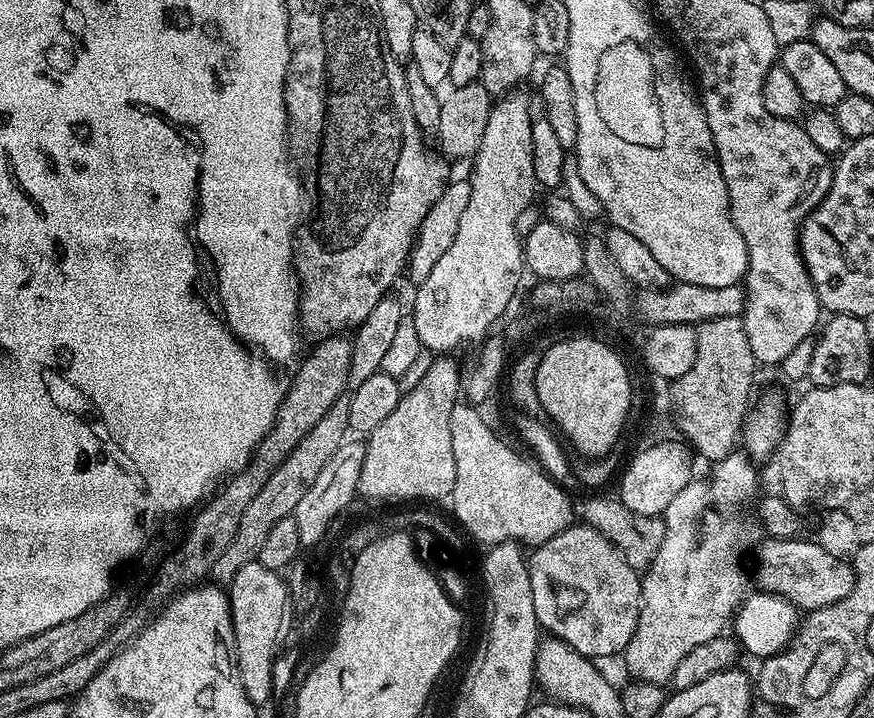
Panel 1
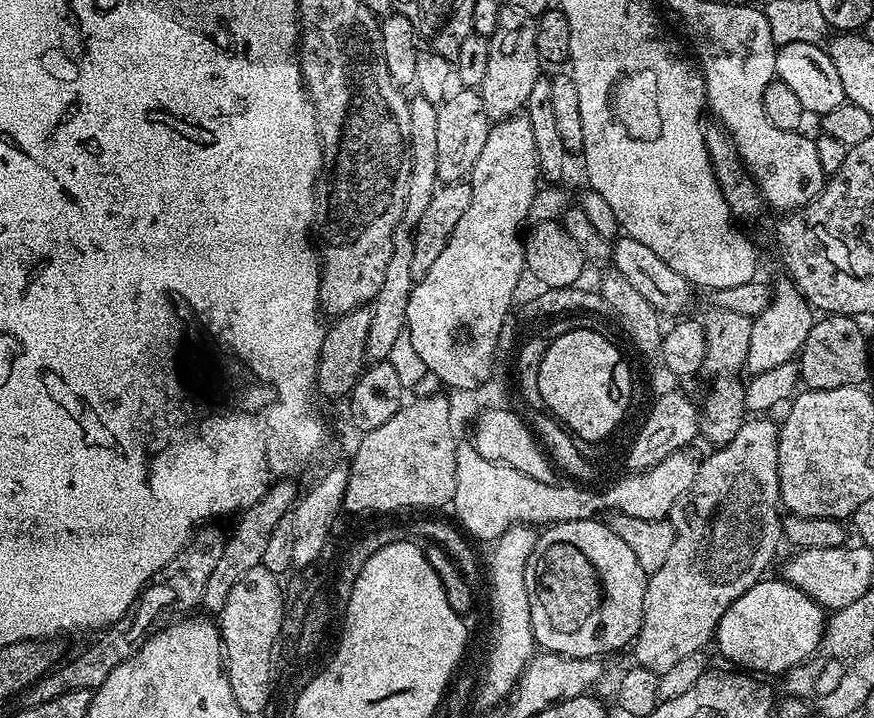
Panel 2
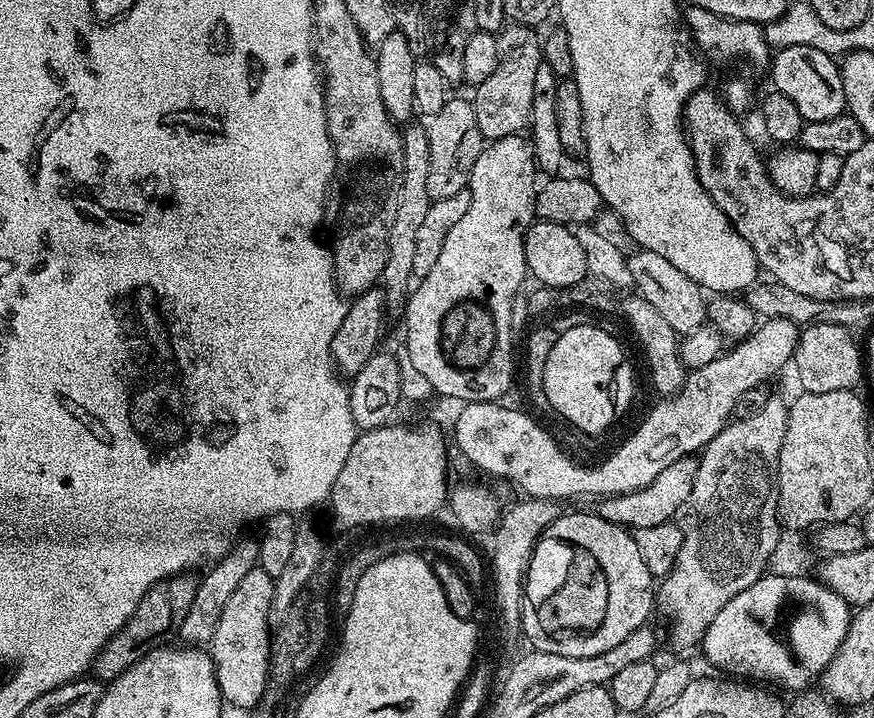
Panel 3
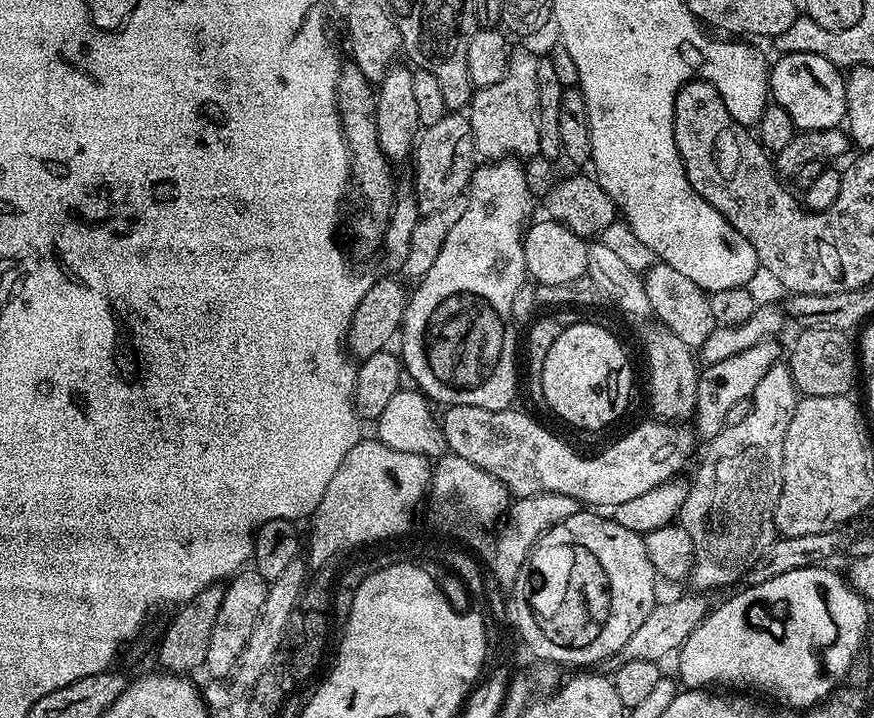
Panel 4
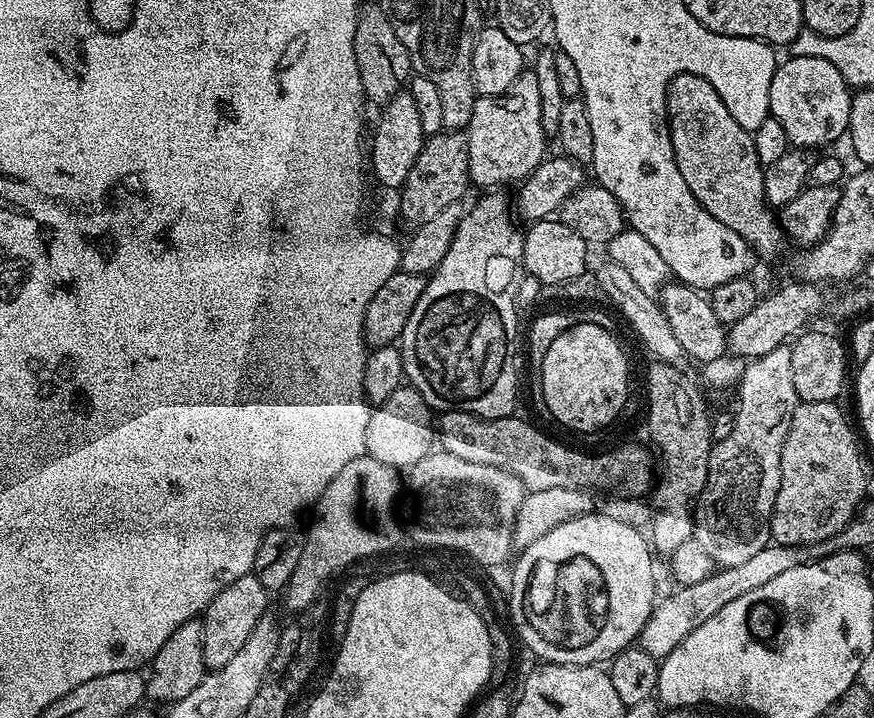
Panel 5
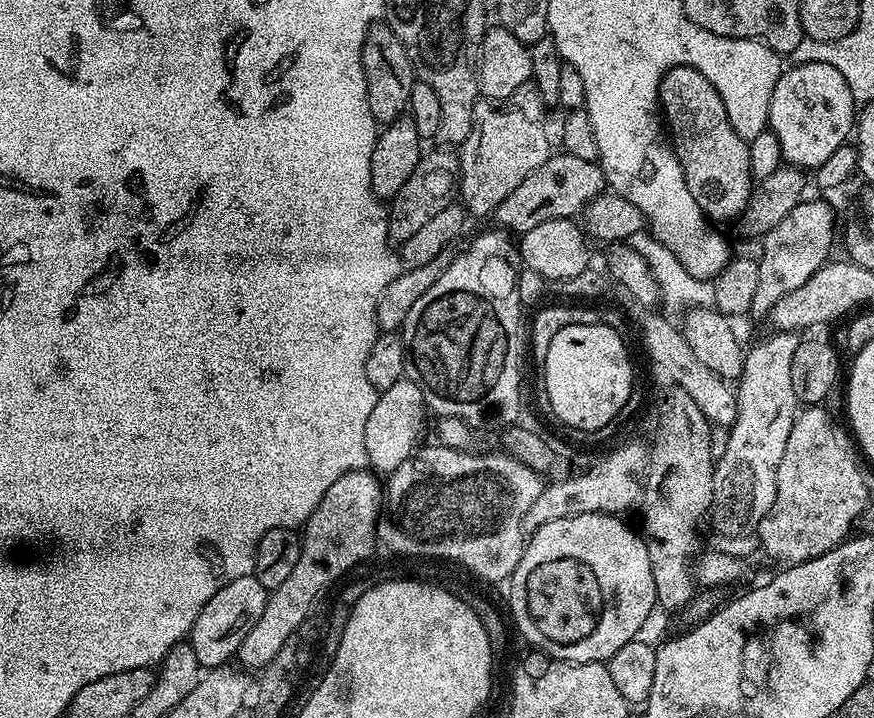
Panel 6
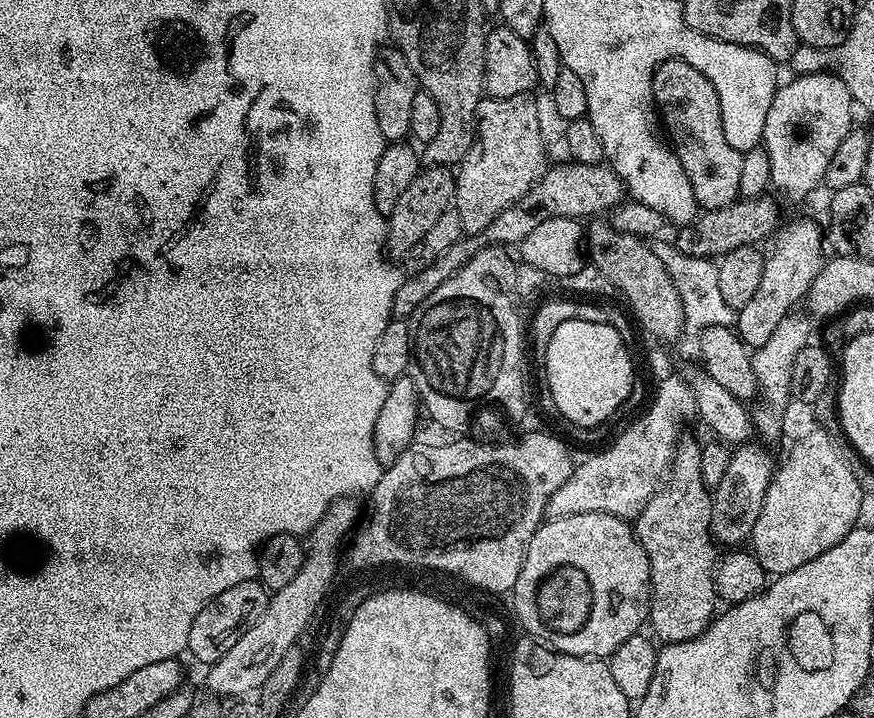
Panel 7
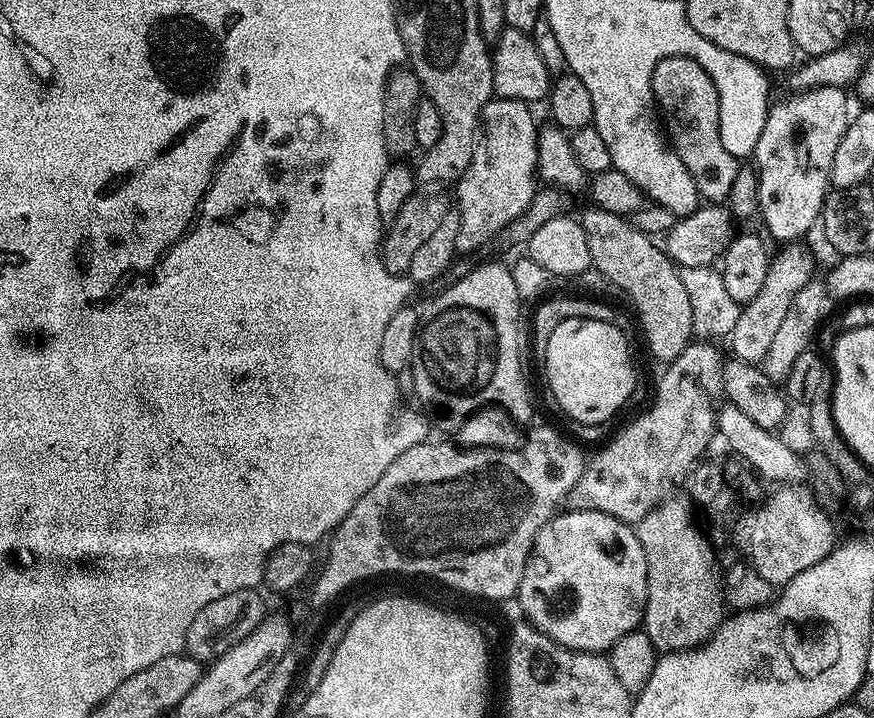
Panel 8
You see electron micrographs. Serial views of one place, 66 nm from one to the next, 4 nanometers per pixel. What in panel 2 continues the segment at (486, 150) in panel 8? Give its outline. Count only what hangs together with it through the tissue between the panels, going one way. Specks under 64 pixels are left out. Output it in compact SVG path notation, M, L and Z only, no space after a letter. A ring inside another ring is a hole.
M501 7L500 23L496 25L488 45L490 59L478 91L489 121L499 122L523 109L534 82L542 75L542 61L536 45L536 20L517 8Z

